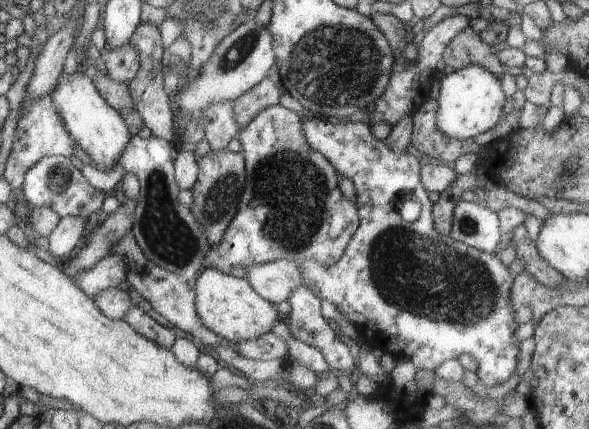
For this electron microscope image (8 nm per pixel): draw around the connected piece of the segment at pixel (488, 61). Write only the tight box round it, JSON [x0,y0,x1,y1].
[441,26,502,79]

